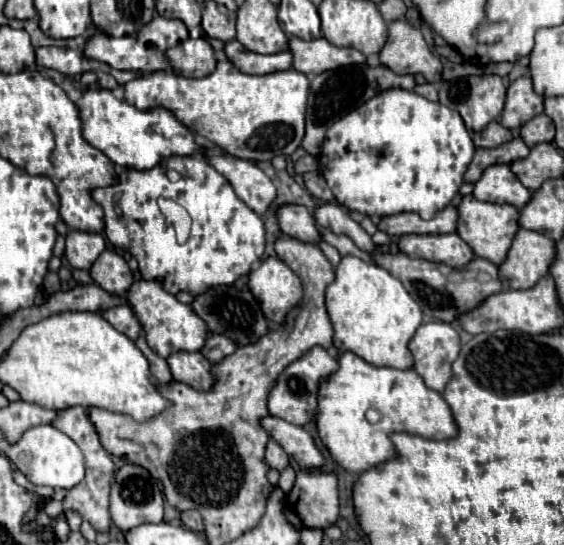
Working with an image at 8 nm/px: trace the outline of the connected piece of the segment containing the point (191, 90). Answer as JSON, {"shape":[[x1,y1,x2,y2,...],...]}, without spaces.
{"shape":[[231,61,217,63,217,69,203,79,189,79,175,71,155,71,147,77,137,77,123,85,125,101,139,107,165,107,169,109,189,131,193,131,205,145,223,147,229,155,247,161,271,161,275,155,291,155,305,133,305,103,309,93,309,81,295,69,277,71,269,75,245,75]]}

